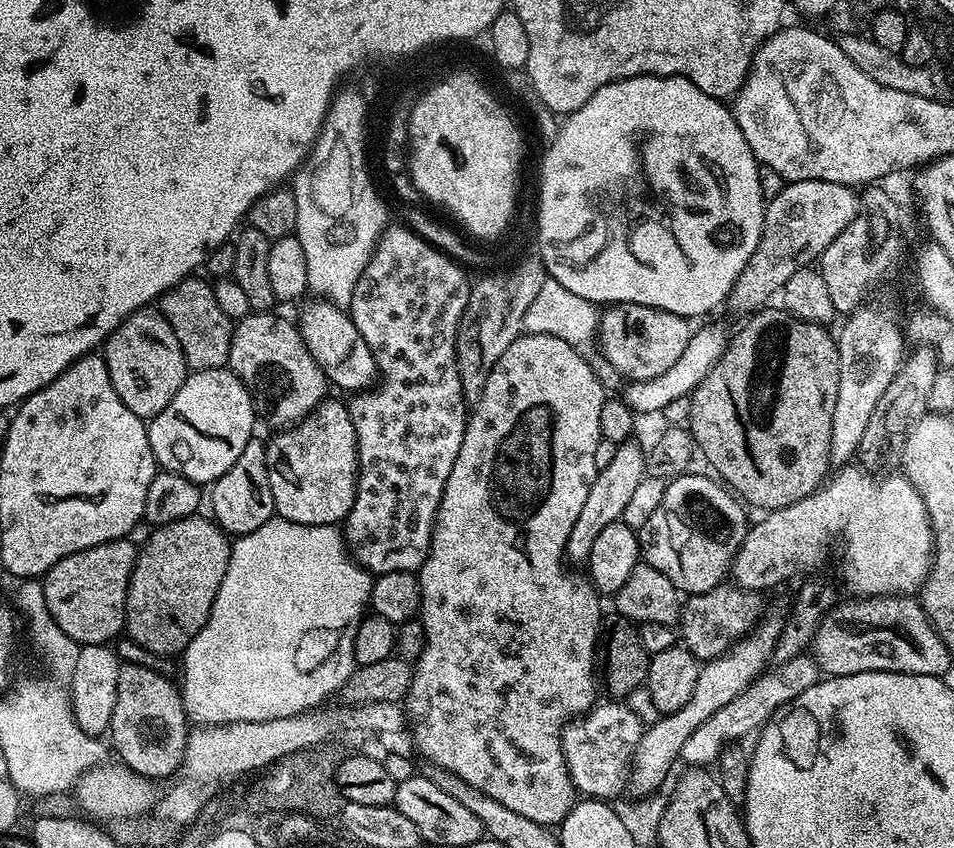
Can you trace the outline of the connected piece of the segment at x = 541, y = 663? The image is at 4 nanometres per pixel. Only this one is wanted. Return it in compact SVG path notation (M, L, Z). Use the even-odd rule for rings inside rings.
M521 334L517 340L510 342L510 346L506 346L506 354L502 354L502 358L494 362L494 370L490 370L486 378L486 390L482 390L482 398L471 409L458 458L454 458L454 470L450 470L450 478L446 478L442 502L436 511L436 521L432 527L432 548L424 564L418 569L418 624L424 627L424 649L421 650L420 657L414 660L412 681L406 697L406 716L411 728L413 724L412 736L416 739L416 748L428 759L426 761L454 773L463 782L469 783L523 818L545 826L559 826L578 799L577 790L568 773L568 765L564 762L564 747L560 737L569 722L583 716L598 700L598 680L594 675L594 665L597 663L596 649L602 627L601 597L587 575L579 576L576 572L564 569L564 547L596 477L594 450L598 450L598 442L602 439L598 421L605 399L604 387L602 382L598 382L594 370L590 370L584 356L578 354L574 346L566 346L562 338L546 334Z

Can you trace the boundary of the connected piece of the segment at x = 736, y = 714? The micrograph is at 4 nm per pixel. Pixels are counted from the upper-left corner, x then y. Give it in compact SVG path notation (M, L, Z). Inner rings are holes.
M808 654L792 658L790 662L779 664L771 670L762 672L755 683L746 690L742 690L742 694L738 694L738 698L734 698L734 702L726 702L726 706L722 706L722 710L718 710L718 714L710 714L710 718L706 718L706 722L702 722L702 726L698 726L698 730L694 730L694 734L690 734L682 753L685 765L715 765L726 746L733 742L740 742L736 740L742 739L743 736L750 735L749 737L751 737L753 733L767 724L775 712L785 708L804 690L810 690L810 686L814 686L821 678L820 668Z

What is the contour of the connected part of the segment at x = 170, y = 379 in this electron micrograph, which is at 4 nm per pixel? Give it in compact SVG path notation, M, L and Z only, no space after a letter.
M152 306L127 316L104 341L102 355L118 398L145 422L166 410L190 371L182 346L174 338L174 330L170 330L170 322Z

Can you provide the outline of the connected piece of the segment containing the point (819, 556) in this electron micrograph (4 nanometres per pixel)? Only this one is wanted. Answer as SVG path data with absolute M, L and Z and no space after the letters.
M856 462L837 467L835 472L827 483L806 498L768 512L765 520L760 520L757 524L755 521L749 527L730 569L731 579L737 588L763 593L764 588L778 587L783 580L790 579L804 567L818 567L827 558L828 547L840 536L841 542L844 543L844 560L849 568L848 584L856 591L853 593L857 597L879 598L919 593L929 572L932 571L934 555L932 523L928 517L926 502L922 502L922 494L918 494L918 490L903 474L879 476L865 471Z

